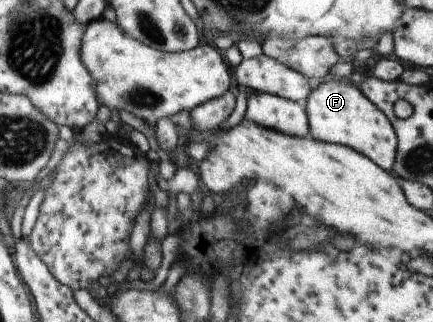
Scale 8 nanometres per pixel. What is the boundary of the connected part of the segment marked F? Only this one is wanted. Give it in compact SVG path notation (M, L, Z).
M327 78L314 83L304 103L309 134L313 139L349 146L377 167L391 173L397 138L384 113L372 104L351 82Z

